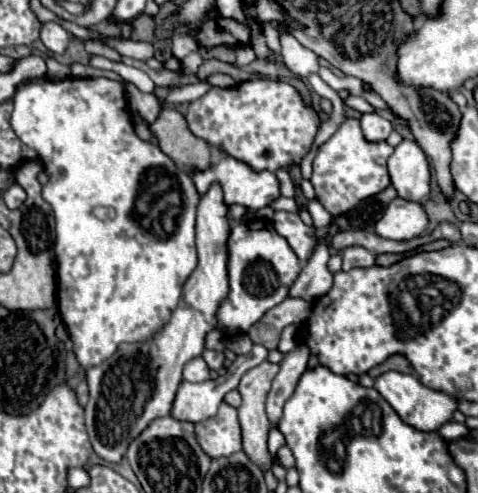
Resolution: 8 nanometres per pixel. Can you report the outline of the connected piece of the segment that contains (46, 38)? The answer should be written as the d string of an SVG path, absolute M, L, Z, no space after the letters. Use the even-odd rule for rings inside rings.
M43 23L41 25L41 35L39 39L45 43L45 47L53 53L63 53L69 43L69 33L59 25L59 23Z

